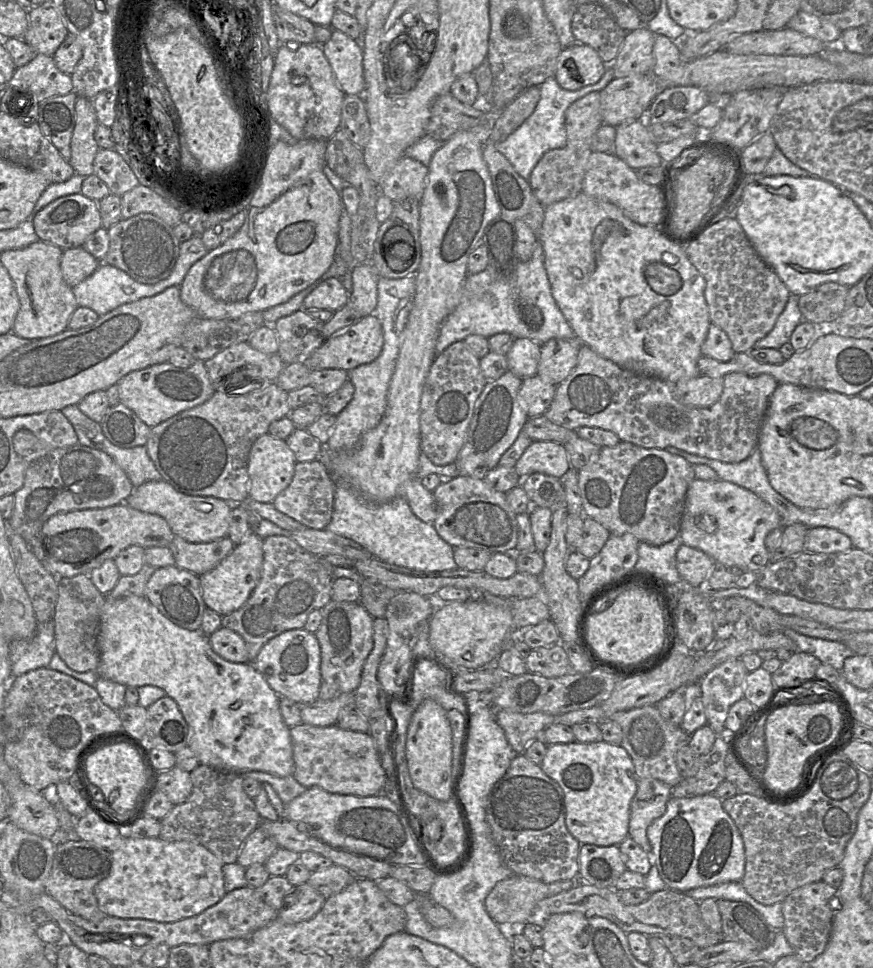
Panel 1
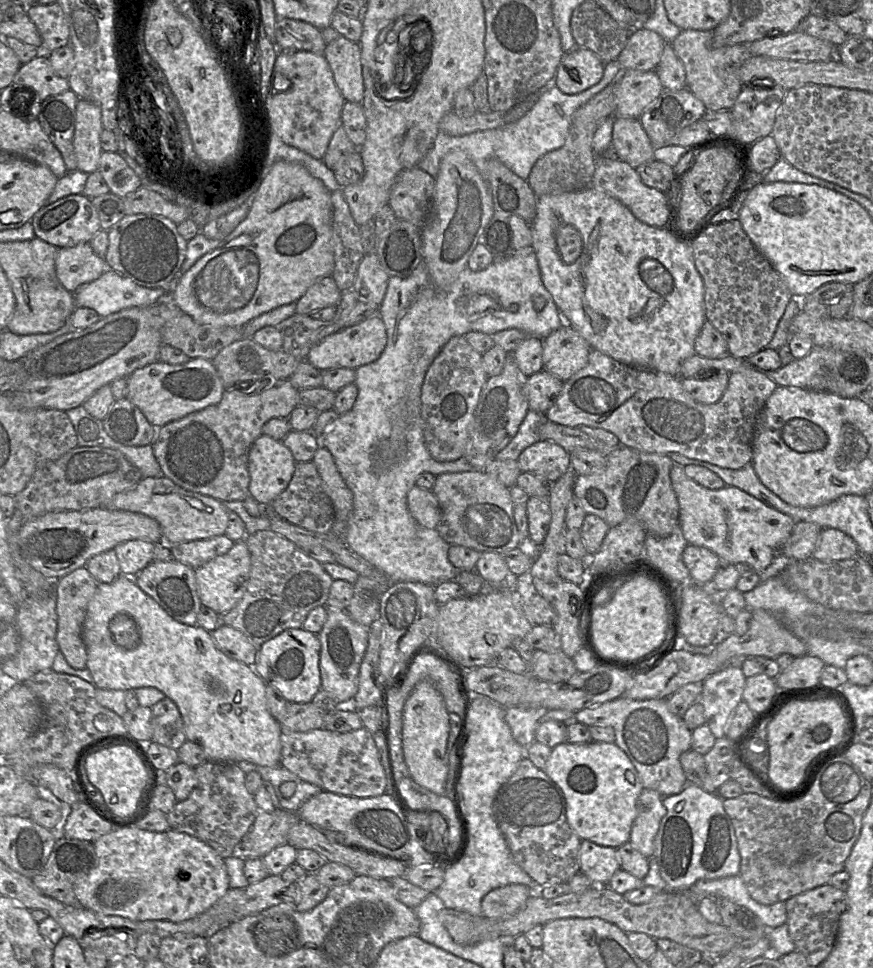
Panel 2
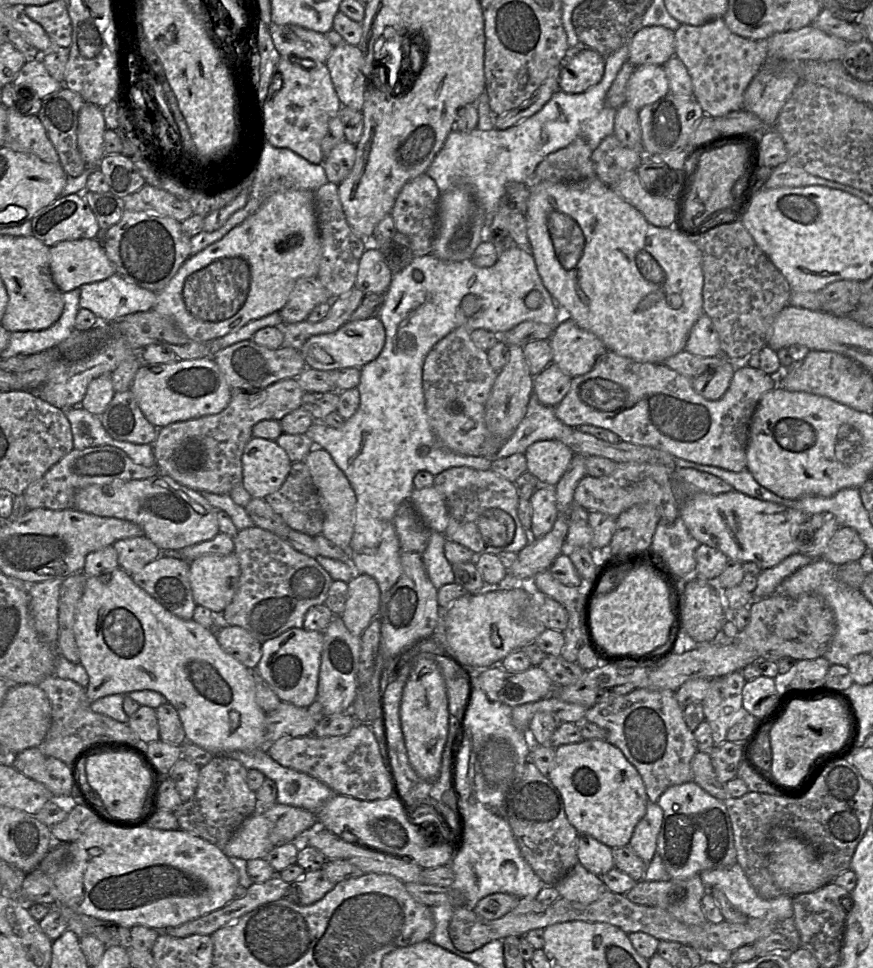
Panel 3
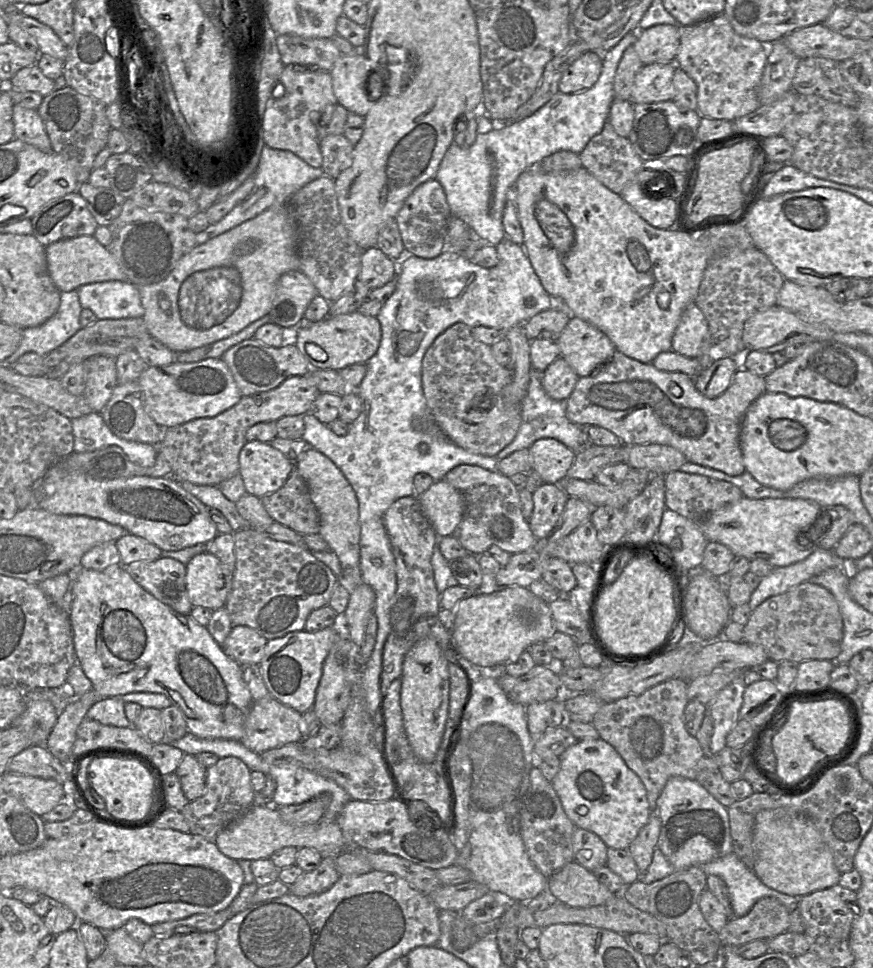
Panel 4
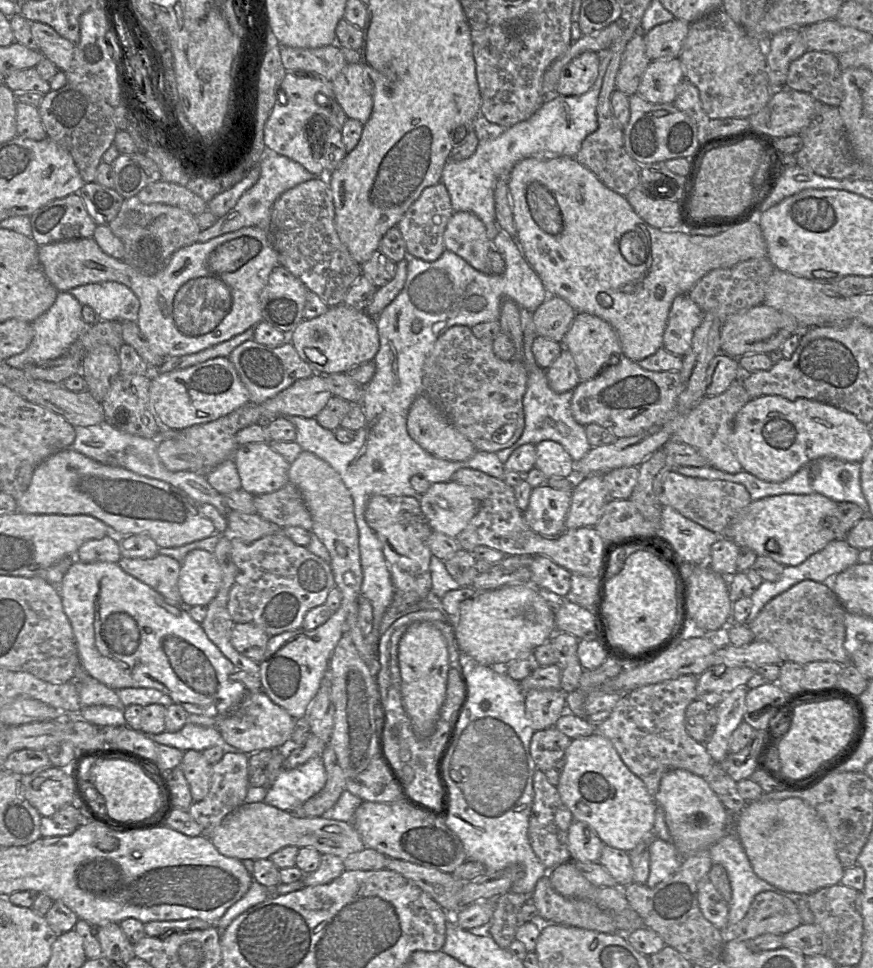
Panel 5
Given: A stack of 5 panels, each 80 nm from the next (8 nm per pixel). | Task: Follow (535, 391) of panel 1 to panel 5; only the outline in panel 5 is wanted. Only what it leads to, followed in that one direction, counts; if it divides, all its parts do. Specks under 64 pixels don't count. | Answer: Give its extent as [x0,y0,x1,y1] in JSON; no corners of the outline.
[545,348,580,393]

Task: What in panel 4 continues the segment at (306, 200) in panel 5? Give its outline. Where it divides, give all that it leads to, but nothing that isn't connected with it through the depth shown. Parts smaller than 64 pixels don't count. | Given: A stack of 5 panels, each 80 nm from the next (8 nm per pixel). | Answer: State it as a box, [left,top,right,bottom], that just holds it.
[286,175,363,303]

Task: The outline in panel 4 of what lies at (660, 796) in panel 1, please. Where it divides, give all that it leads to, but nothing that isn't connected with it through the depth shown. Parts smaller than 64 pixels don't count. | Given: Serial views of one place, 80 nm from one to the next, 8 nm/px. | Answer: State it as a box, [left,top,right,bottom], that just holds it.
[627,812,661,875]

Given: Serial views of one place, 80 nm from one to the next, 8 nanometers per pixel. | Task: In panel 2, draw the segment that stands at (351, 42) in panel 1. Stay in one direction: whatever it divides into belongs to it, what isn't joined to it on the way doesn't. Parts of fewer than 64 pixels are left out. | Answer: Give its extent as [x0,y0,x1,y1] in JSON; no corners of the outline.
[324,36,364,103]

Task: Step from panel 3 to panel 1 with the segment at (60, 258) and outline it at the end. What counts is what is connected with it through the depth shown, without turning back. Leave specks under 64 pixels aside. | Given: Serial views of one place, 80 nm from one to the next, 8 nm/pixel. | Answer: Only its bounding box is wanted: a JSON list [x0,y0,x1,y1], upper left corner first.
[60,246,100,287]

